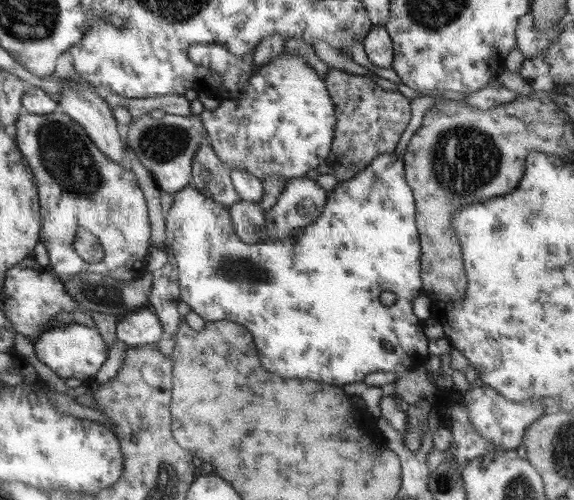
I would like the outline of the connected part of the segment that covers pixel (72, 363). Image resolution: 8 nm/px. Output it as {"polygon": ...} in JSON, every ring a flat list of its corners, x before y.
{"polygon":[[78,323,55,327,54,330,45,332,32,342,35,354,41,363,47,365,59,378,64,380,75,378,86,385,89,381,93,382,95,374,105,364,109,354,99,331]]}

